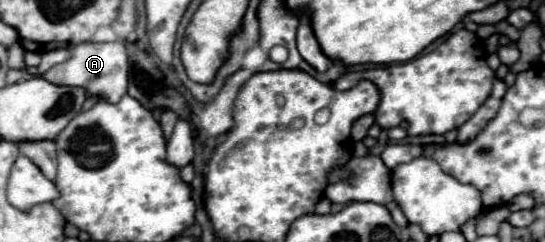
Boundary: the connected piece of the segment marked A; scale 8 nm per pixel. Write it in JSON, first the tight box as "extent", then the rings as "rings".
{"extent":[42,41,128,103],"rings":[[[108,41],[108,43],[80,43],[72,49],[72,57],[60,65],[48,69],[42,77],[54,85],[64,87],[82,87],[86,89],[88,97],[98,97],[106,103],[118,103],[126,95],[128,87],[128,53],[122,41]]]}

